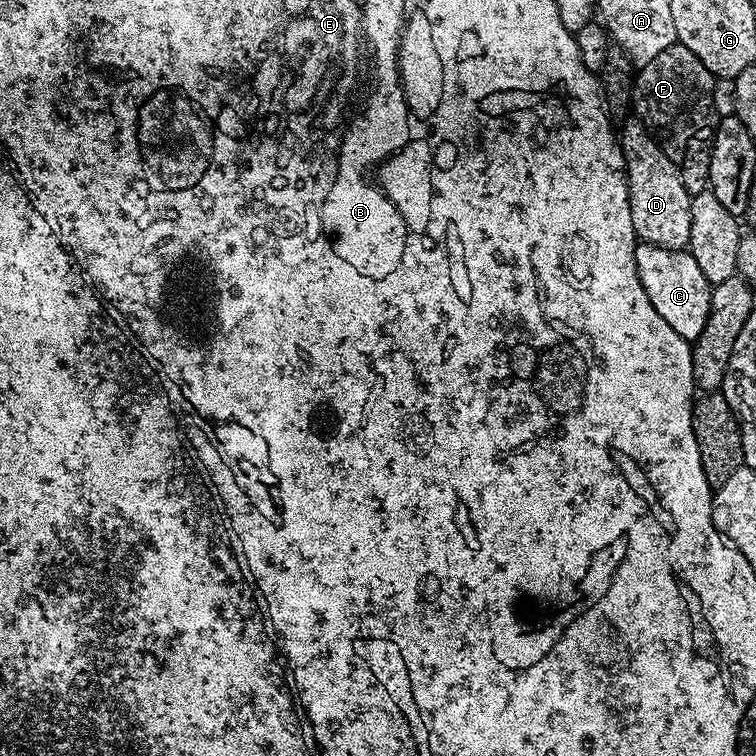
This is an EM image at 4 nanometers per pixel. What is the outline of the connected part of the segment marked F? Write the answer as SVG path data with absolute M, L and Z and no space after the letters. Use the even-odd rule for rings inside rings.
M679 42L666 46L658 58L650 58L635 73L632 85L632 103L635 119L644 123L656 137L660 149L674 162L678 178L690 194L708 188L708 171L712 157L712 138L716 134L718 117L712 104L714 77L694 53Z

